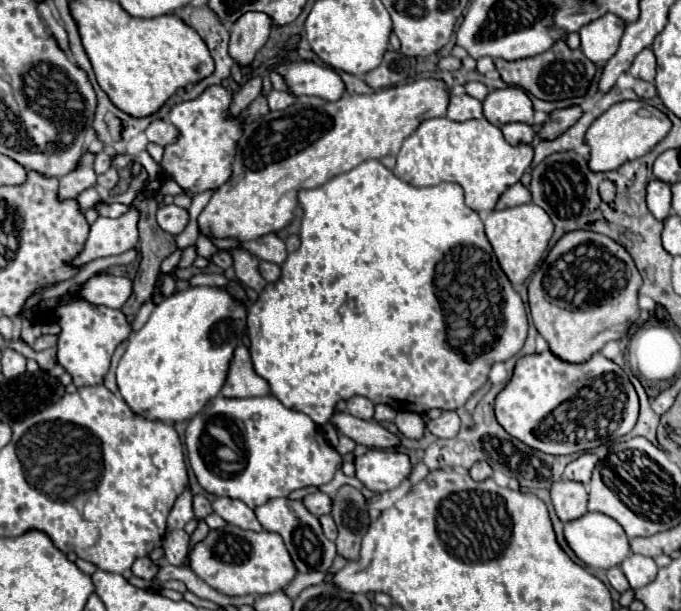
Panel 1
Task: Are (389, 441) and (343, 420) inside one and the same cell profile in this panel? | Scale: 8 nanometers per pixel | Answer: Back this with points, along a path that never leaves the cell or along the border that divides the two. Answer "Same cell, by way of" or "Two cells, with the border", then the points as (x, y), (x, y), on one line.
Same cell, by way of (363, 426)

